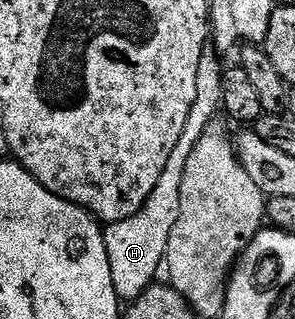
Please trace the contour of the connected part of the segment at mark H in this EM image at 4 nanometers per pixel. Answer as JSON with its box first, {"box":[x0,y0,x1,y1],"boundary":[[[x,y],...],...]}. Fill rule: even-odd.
{"box":[105,39,223,302],"boundary":[[[213,39],[206,40],[200,56],[199,69],[196,72],[196,100],[188,114],[187,125],[180,134],[172,155],[161,175],[160,182],[140,211],[128,219],[105,227],[105,245],[108,247],[109,265],[112,269],[112,282],[121,301],[133,302],[155,281],[155,274],[165,261],[168,238],[179,220],[180,185],[183,181],[184,168],[196,143],[200,140],[208,122],[217,117],[223,100],[223,71],[221,55],[215,48]]]}

